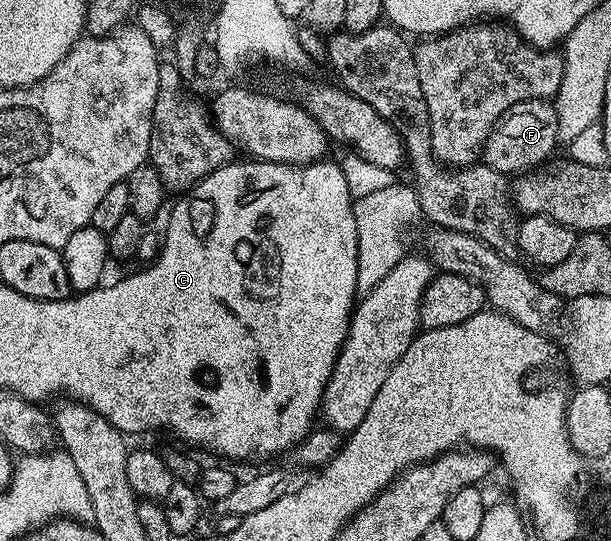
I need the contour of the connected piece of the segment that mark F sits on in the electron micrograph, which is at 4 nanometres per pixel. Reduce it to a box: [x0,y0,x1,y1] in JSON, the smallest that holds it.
[482,100,559,175]

